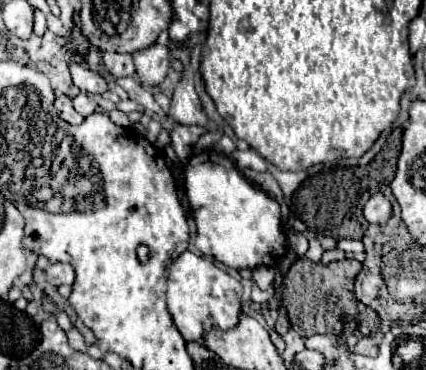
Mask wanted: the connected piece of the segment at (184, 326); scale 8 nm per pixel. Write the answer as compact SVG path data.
M182 252L170 264L168 276L168 312L174 320L174 326L186 342L202 340L210 328L230 330L238 324L242 312L242 284L232 278L228 272L218 268L212 260L196 256L192 252Z

